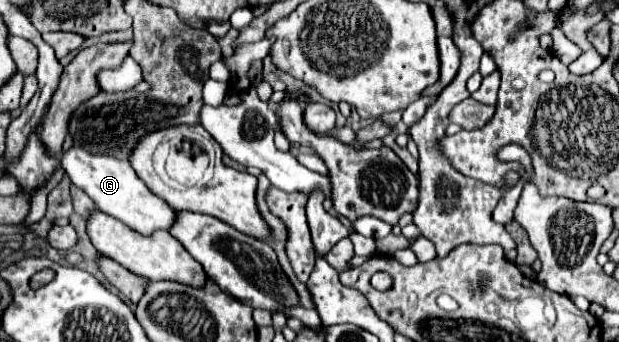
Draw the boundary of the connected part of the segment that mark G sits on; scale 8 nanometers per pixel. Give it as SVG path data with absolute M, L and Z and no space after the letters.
M72 146L62 154L62 168L70 176L72 184L82 188L94 200L98 210L118 218L144 236L152 234L154 230L168 230L176 220L176 212L162 198L148 190L148 186L132 170L130 162L108 154L92 154L80 146Z

